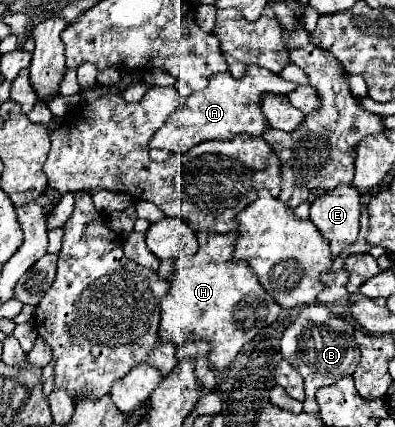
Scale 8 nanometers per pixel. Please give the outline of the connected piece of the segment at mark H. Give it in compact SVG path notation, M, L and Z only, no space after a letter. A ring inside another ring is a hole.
M197 231L199 251L187 259L177 259L169 278L169 295L161 299L161 339L181 345L193 339L207 339L213 345L209 361L215 369L225 369L235 355L261 329L271 325L281 307L267 297L257 275L243 261L233 259L233 233Z

